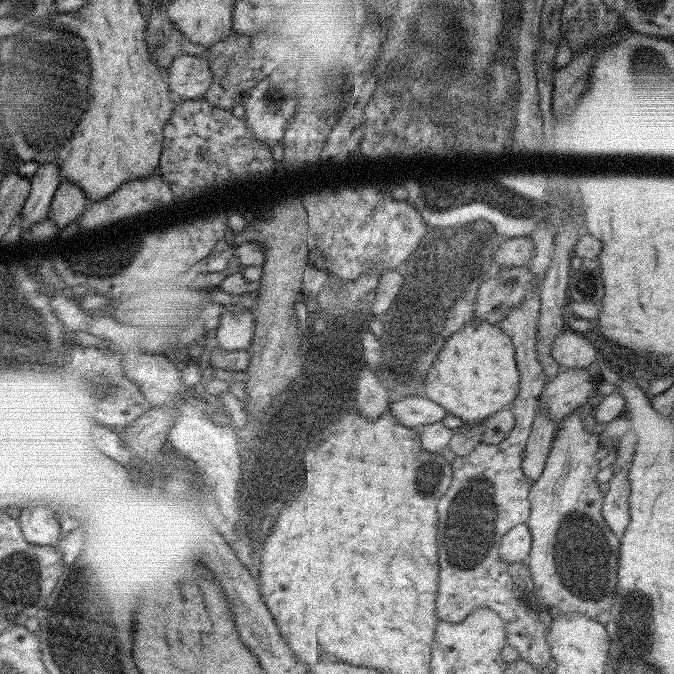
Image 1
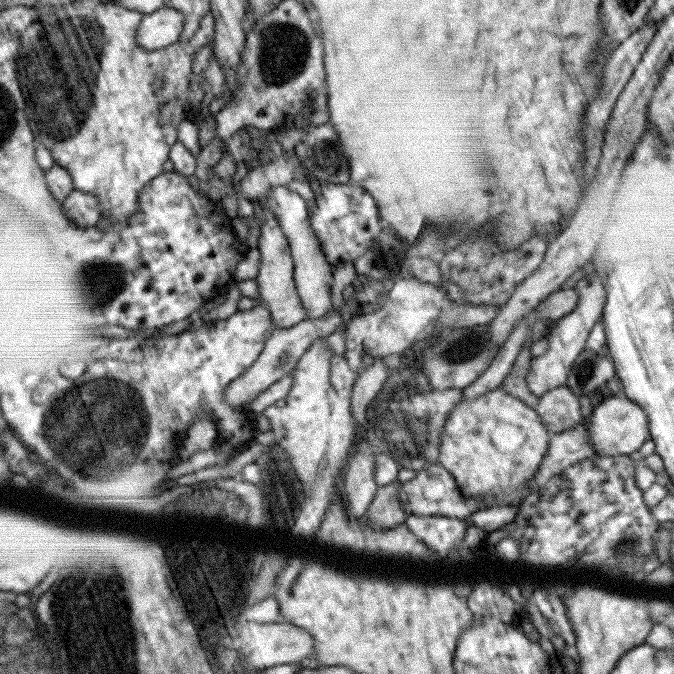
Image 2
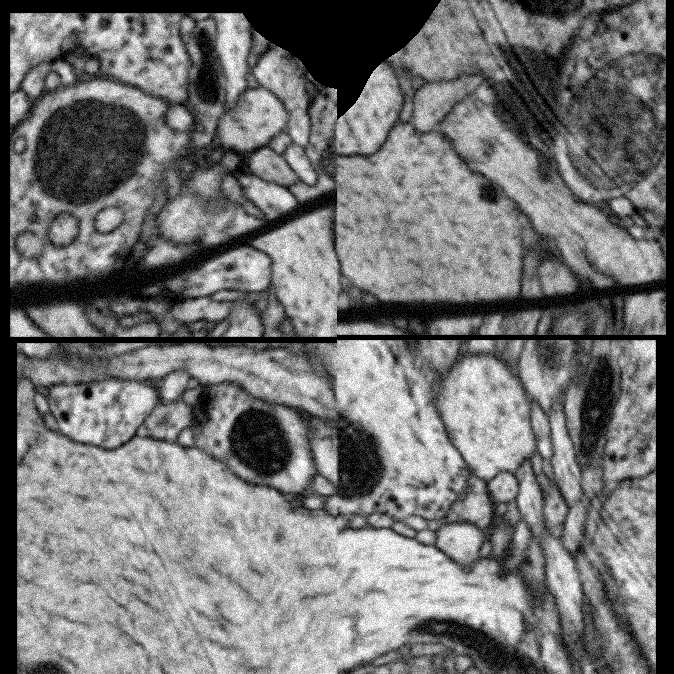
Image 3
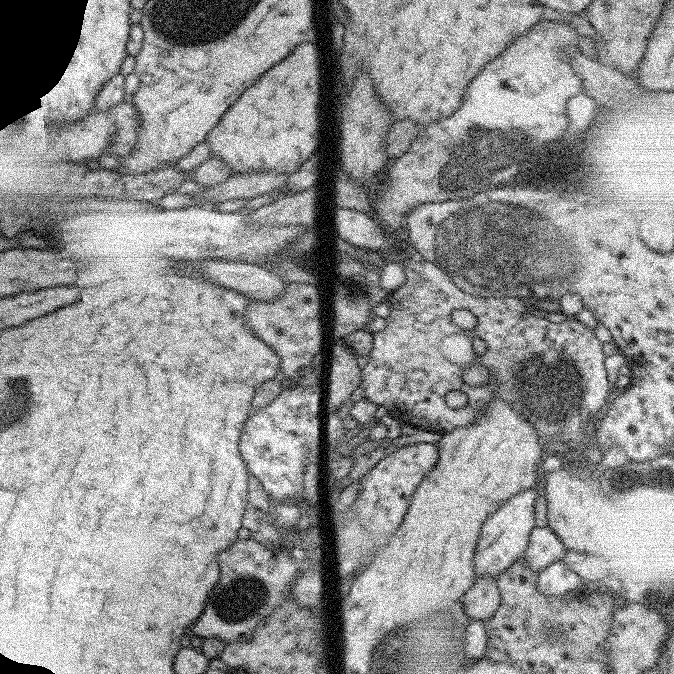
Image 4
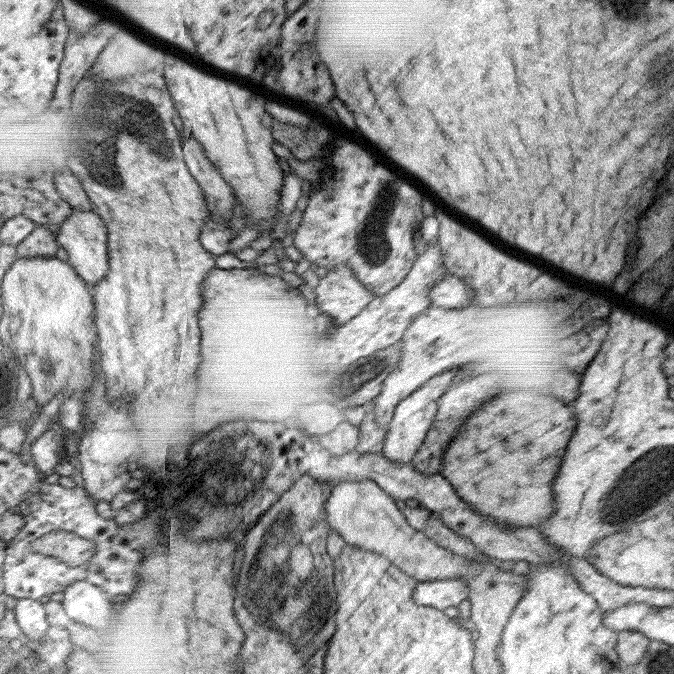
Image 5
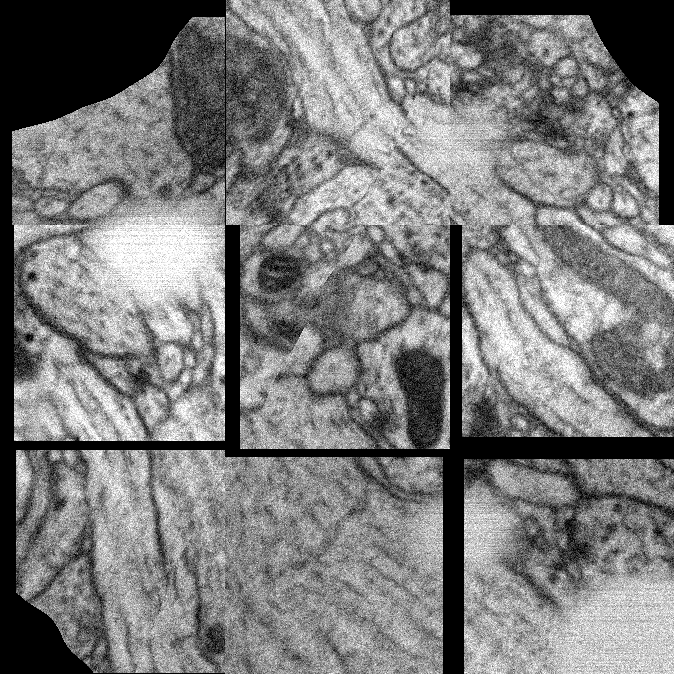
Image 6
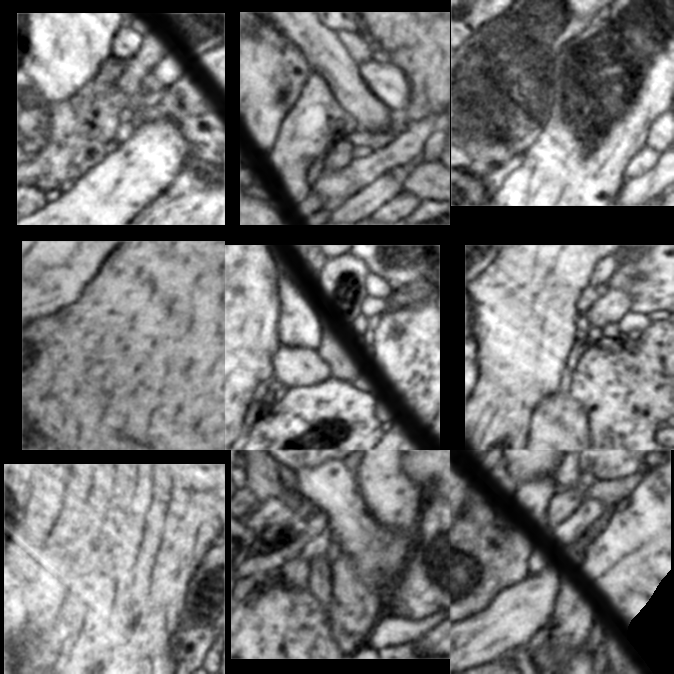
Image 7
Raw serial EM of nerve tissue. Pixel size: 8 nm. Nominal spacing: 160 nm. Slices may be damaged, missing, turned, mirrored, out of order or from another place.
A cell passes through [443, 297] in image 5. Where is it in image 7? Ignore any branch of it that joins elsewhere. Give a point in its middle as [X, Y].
[297, 365]

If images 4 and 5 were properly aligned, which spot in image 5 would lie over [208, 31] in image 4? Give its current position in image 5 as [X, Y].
[628, 474]

